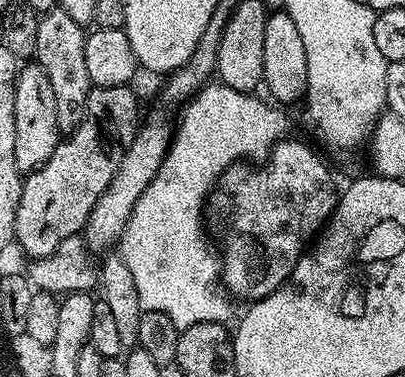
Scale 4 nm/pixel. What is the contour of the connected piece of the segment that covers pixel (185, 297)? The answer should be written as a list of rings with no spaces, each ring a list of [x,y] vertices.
[[[207,83],[201,89],[197,90],[188,101],[184,102],[182,109],[185,110],[181,113],[181,122],[177,125],[177,133],[175,129],[175,132],[172,134],[167,155],[163,159],[163,163],[159,167],[155,179],[151,179],[151,183],[147,183],[147,191],[143,191],[143,195],[139,195],[139,199],[131,211],[131,219],[127,219],[125,229],[121,232],[119,238],[119,252],[123,263],[127,263],[127,267],[131,271],[131,276],[135,279],[135,291],[139,291],[139,303],[141,304],[142,310],[147,312],[163,312],[164,315],[167,315],[167,317],[171,319],[171,322],[173,322],[178,330],[191,327],[195,323],[207,323],[208,321],[220,321],[225,323],[230,320],[228,317],[229,301],[231,302],[231,297],[219,280],[221,276],[222,258],[219,256],[218,250],[217,253],[213,250],[212,243],[205,238],[205,233],[201,230],[201,208],[207,205],[207,199],[205,203],[205,196],[209,193],[209,197],[210,194],[214,192],[215,186],[220,182],[221,176],[229,170],[231,165],[244,162],[246,159],[253,163],[264,162],[269,152],[273,150],[274,145],[288,134],[285,133],[289,129],[289,117],[285,114],[288,112],[286,112],[280,104],[270,103],[268,100],[265,101],[260,101],[257,95],[253,93],[240,93],[220,83]]]

